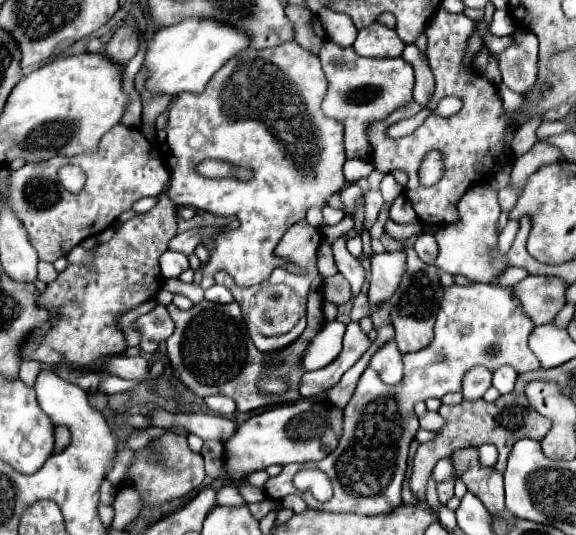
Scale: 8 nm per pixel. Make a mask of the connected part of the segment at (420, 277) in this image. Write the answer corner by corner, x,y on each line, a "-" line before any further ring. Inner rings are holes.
406,247
404,251
408,255
408,269
402,277
398,291
390,299
392,303
390,317
396,329
394,341
398,349
402,353
412,353
412,351
424,349
434,339
434,321
436,321
440,299
442,299
442,285
440,285
438,269
434,265
426,265
424,261
420,261
420,257
414,253
414,247

